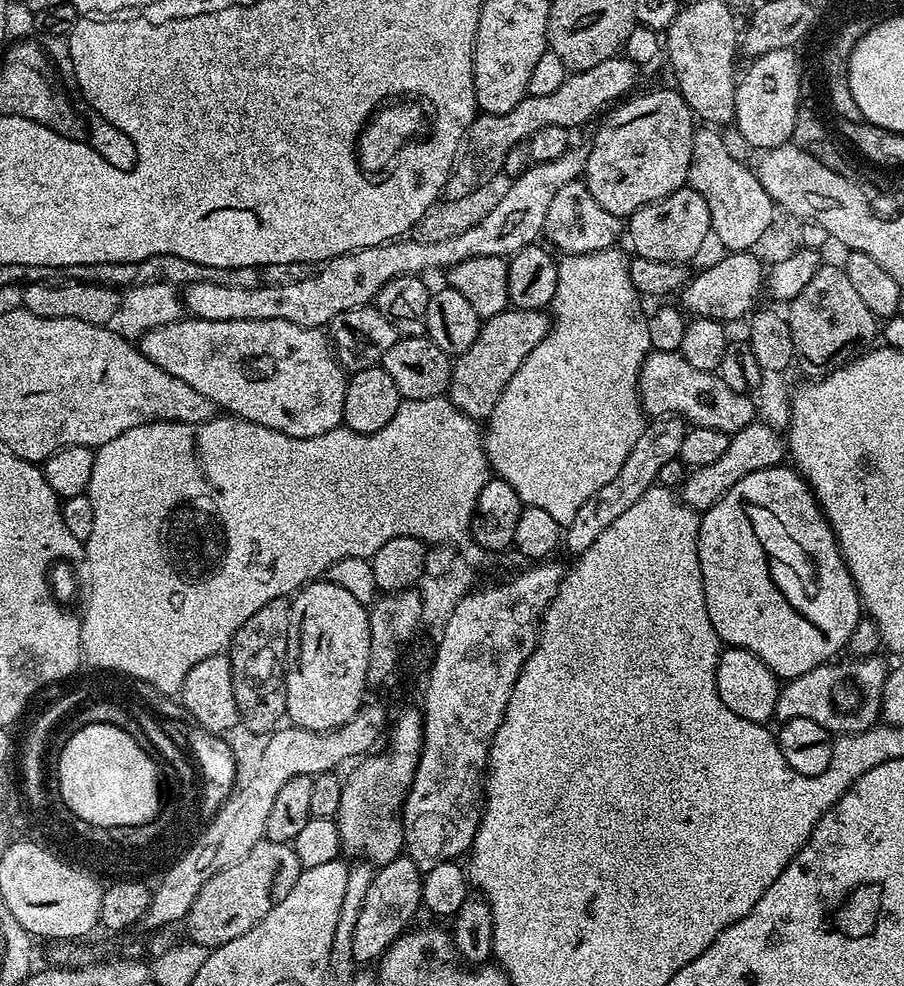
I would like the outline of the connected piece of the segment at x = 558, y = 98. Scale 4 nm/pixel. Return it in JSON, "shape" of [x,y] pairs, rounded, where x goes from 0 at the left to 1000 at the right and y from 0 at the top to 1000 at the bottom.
{"shape":[[[683,55],[663,63],[655,70],[633,73],[624,80],[622,87],[613,91],[613,95],[583,96],[577,103],[573,103],[573,108],[569,108],[569,112],[560,116],[528,117],[525,124],[518,129],[508,154],[504,155],[504,163],[500,165],[489,196],[490,202],[515,201],[515,197],[524,197],[529,189],[538,189],[538,185],[554,177],[556,164],[564,150],[587,140],[591,132],[600,132],[603,128],[622,128],[637,132],[640,126],[657,121],[659,117],[663,119],[702,90],[699,88],[704,85],[704,73],[706,66],[701,62],[690,55]]]}

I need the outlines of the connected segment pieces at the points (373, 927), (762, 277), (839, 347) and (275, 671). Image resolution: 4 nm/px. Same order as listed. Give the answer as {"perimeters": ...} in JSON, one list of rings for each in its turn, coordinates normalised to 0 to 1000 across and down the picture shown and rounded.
{"perimeters":[[[[450,866],[438,868],[430,876],[419,877],[408,902],[405,903],[400,925],[396,929],[393,941],[392,968],[395,977],[417,975],[439,951],[447,948],[455,938],[451,936],[459,931],[460,924],[462,926],[466,924],[466,911],[467,885]]],[[[831,255],[805,256],[793,268],[779,272],[767,279],[754,293],[756,311],[767,322],[779,322],[794,326],[808,327],[819,325],[829,319],[842,307],[841,296],[847,292],[847,272],[841,269],[841,264]]],[[[916,267],[908,270],[905,278],[900,278],[900,282],[896,282],[896,287],[887,293],[887,298],[883,298],[883,302],[878,302],[871,312],[869,322],[877,341],[879,360],[903,373],[915,374],[926,367],[944,364],[971,341],[971,322],[945,295],[945,289],[940,282],[936,282],[933,271],[926,269],[925,272]]],[[[303,606],[294,611],[290,619],[277,623],[277,627],[263,635],[250,658],[259,688],[259,712],[263,712],[265,734],[279,742],[300,744],[316,726],[314,678],[319,671],[322,618],[322,612],[315,606]]]]}

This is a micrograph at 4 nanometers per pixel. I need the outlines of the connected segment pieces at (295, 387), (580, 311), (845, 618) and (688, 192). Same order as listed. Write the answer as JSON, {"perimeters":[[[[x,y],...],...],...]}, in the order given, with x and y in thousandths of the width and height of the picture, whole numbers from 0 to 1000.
{"perimeters":[[[[200,323],[180,333],[165,335],[153,345],[153,352],[158,361],[164,361],[170,371],[179,371],[184,379],[192,379],[192,383],[201,383],[206,391],[219,396],[227,404],[238,410],[240,415],[258,422],[264,422],[267,426],[275,426],[285,432],[294,432],[299,436],[308,436],[312,440],[321,440],[325,444],[347,444],[352,440],[361,440],[365,436],[377,433],[381,425],[381,405],[383,404],[382,374],[376,372],[376,366],[372,364],[366,348],[355,334],[330,331],[325,327],[315,325],[256,325],[254,327],[241,327],[240,325],[218,325],[216,323]]],[[[678,249],[660,256],[635,256],[618,261],[617,294],[613,294],[613,302],[608,309],[608,316],[613,324],[610,326],[604,343],[600,343],[600,347],[595,347],[595,351],[586,355],[582,367],[577,367],[573,379],[564,383],[560,396],[555,398],[555,404],[551,404],[551,412],[546,412],[538,427],[535,455],[540,461],[543,478],[552,486],[564,489],[564,493],[569,493],[569,499],[573,501],[576,512],[604,517],[604,521],[610,521],[613,529],[622,533],[635,529],[635,521],[639,521],[644,509],[648,509],[653,501],[670,493],[670,489],[675,489],[675,485],[679,485],[684,477],[688,477],[688,471],[701,456],[701,450],[706,448],[715,433],[715,419],[711,411],[708,410],[708,376],[712,371],[712,364],[718,357],[722,356],[722,352],[713,317],[708,317],[709,301],[704,295],[701,286],[697,284],[696,261],[689,260],[684,253],[685,251]]],[[[860,473],[847,477],[834,477],[834,481],[825,481],[821,489],[812,489],[808,497],[793,511],[785,513],[783,518],[774,523],[774,541],[772,542],[772,566],[777,574],[777,590],[781,602],[781,619],[785,623],[785,631],[790,631],[790,639],[794,643],[798,654],[806,657],[830,659],[830,663],[838,663],[847,675],[864,691],[871,692],[900,680],[907,673],[917,672],[928,666],[938,656],[938,649],[945,643],[954,626],[951,600],[942,588],[940,578],[929,561],[925,544],[920,540],[916,526],[907,518],[907,511],[898,500],[894,488],[876,473]]],[[[754,190],[737,201],[719,205],[700,215],[692,223],[692,243],[699,246],[700,257],[710,262],[723,262],[728,266],[760,269],[785,243],[788,221],[781,201],[772,193]]]]}

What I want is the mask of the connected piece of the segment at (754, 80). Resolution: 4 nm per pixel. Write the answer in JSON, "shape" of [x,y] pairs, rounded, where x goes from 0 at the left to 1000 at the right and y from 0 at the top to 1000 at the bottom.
{"shape":[[[875,49],[852,51],[835,58],[827,70],[822,70],[814,86],[814,121],[812,130],[832,150],[848,152],[873,145],[881,127],[885,105],[885,61]]]}

